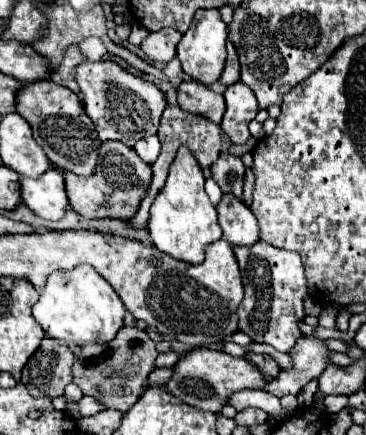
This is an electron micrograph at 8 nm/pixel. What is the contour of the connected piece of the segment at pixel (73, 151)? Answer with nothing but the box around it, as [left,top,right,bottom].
[16,79,100,175]

